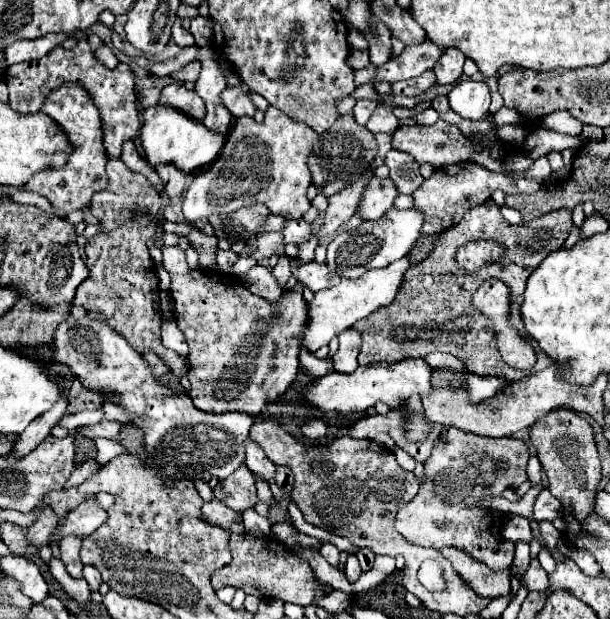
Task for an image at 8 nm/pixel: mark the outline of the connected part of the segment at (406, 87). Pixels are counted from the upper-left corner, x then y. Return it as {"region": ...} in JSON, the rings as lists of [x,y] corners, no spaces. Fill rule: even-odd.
{"region":[[[425,71],[425,73],[421,73],[415,79],[399,81],[399,83],[393,83],[391,87],[393,87],[395,95],[419,95],[419,93],[427,91],[433,85],[435,85],[435,73],[433,71]]]}

